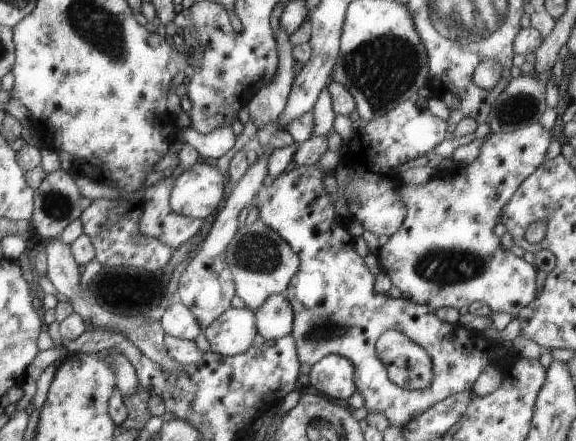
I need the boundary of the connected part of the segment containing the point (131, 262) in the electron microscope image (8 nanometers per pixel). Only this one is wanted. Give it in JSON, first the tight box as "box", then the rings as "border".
{"box":[80,198,174,270],"border":[[[118,198],[113,200],[95,199],[84,207],[80,220],[83,232],[91,238],[95,247],[96,258],[102,266],[135,267],[143,270],[163,268],[174,252],[174,248],[159,242],[157,238],[149,238],[139,230],[139,220],[143,214],[143,203]]]}

